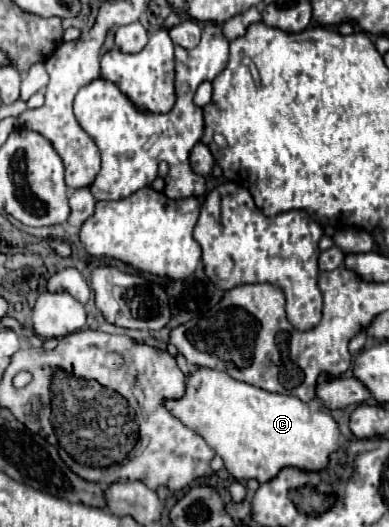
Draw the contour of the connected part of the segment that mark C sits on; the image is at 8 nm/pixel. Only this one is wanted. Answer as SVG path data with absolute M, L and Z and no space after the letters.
M195 369L191 377L187 377L187 393L183 399L167 403L167 409L181 419L189 429L199 433L207 445L225 461L227 471L239 479L257 479L259 483L267 483L279 475L283 467L297 467L301 471L323 471L329 465L329 455L339 451L341 447L341 431L337 421L321 409L313 409L309 403L295 399L293 395L281 395L263 391L255 385L241 383L231 379L225 371L215 369Z

